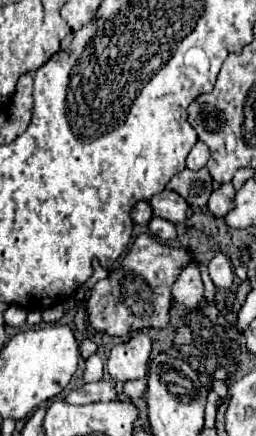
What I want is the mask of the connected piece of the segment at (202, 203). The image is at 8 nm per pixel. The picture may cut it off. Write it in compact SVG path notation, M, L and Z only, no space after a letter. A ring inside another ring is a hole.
M206 167L200 171L182 169L176 177L170 179L170 183L166 187L176 191L178 195L182 195L190 207L202 209L202 207L206 207L210 193L212 193L212 177Z

